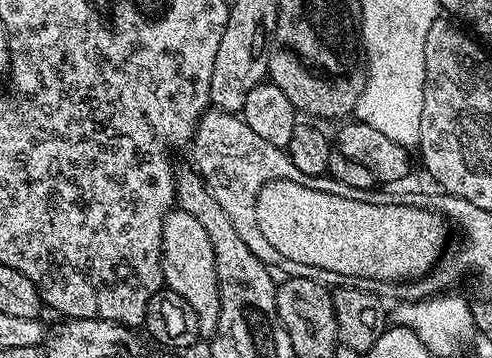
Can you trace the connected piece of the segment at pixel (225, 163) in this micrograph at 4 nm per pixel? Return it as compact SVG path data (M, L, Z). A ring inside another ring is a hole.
M218 110L204 112L195 130L194 148L194 167L207 183L213 198L217 198L217 206L225 210L241 242L245 242L245 246L249 246L249 250L253 250L253 254L257 254L257 258L261 258L261 262L268 268L276 273L283 272L284 277L309 278L329 290L357 288L369 290L380 298L388 298L387 296L396 292L398 285L392 281L361 279L337 274L333 270L321 270L317 266L305 266L305 262L293 262L293 258L285 258L285 254L280 254L273 242L265 239L265 234L261 234L261 226L257 226L257 194L261 194L270 180L293 180L299 176L299 171L284 149L269 146L269 142L264 142L258 134L253 134L253 130L249 130L247 123L238 115Z

